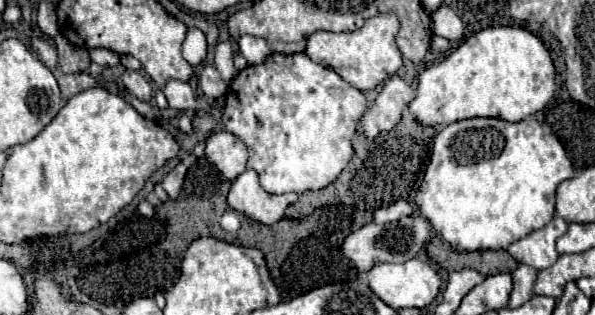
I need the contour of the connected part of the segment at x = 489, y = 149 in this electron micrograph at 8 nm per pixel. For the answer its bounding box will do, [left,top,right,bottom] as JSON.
[416,117,574,251]

